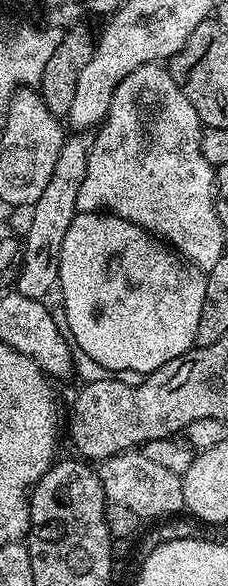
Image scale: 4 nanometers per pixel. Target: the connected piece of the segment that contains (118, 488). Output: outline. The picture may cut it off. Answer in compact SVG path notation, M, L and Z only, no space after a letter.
M141 451L113 455L98 466L97 472L108 502L129 507L129 511L137 511L141 519L170 519L184 512L182 476L145 459Z

